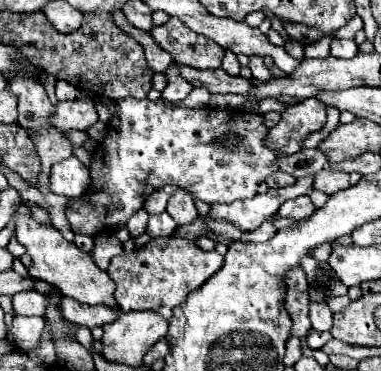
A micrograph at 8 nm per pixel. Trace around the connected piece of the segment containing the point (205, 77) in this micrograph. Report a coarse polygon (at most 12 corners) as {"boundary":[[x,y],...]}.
{"boundary":[[179,67],[193,87],[209,93],[253,91],[253,81],[233,77],[223,69],[201,71]]}

